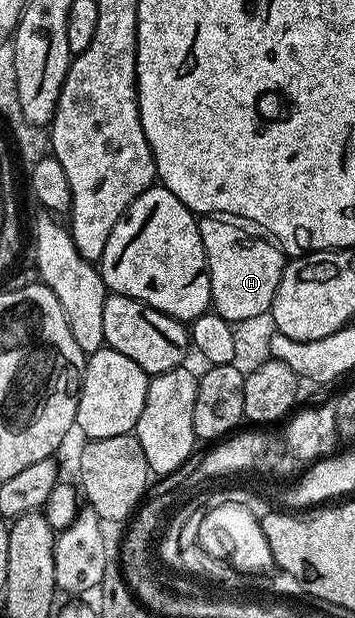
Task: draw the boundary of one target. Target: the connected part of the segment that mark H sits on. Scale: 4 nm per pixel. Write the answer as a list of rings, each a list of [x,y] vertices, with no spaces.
[[[204,217],[199,224],[215,314],[232,324],[271,312],[274,293],[284,272],[284,252],[271,238],[259,239],[247,231],[247,226],[228,217]]]

